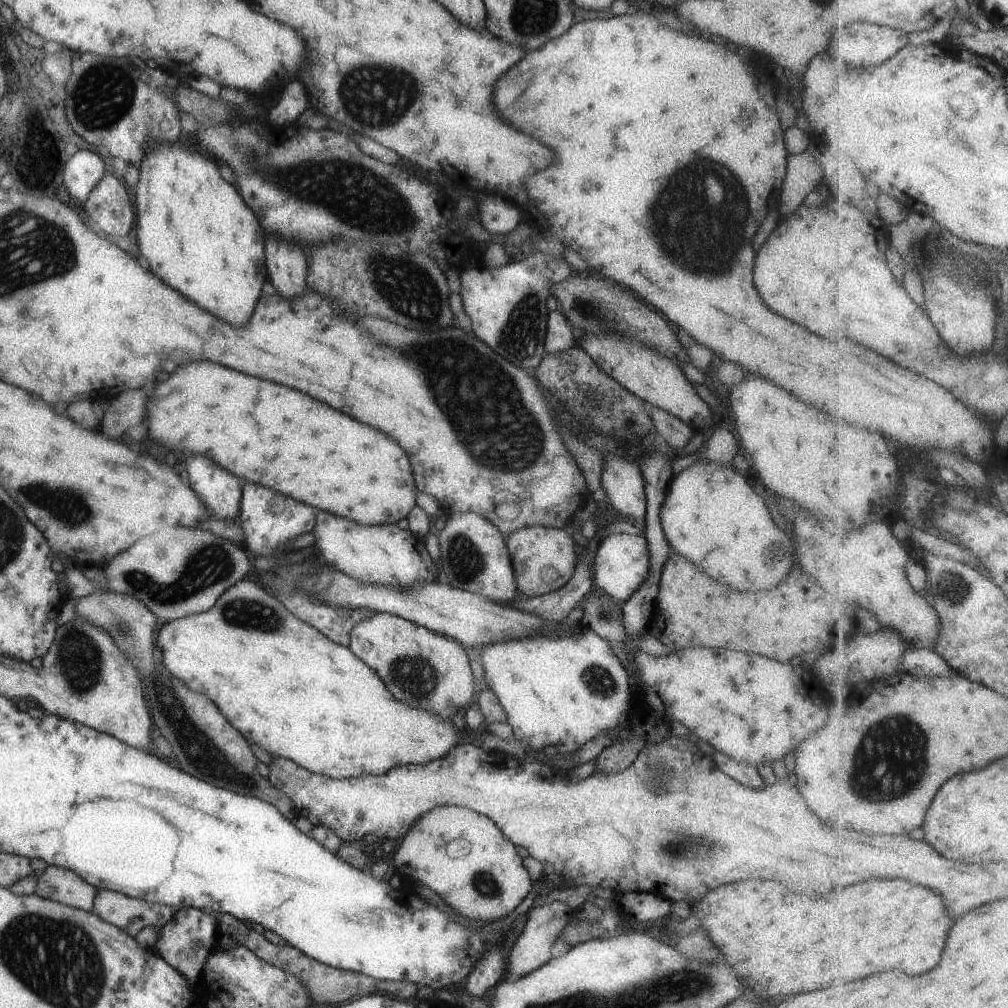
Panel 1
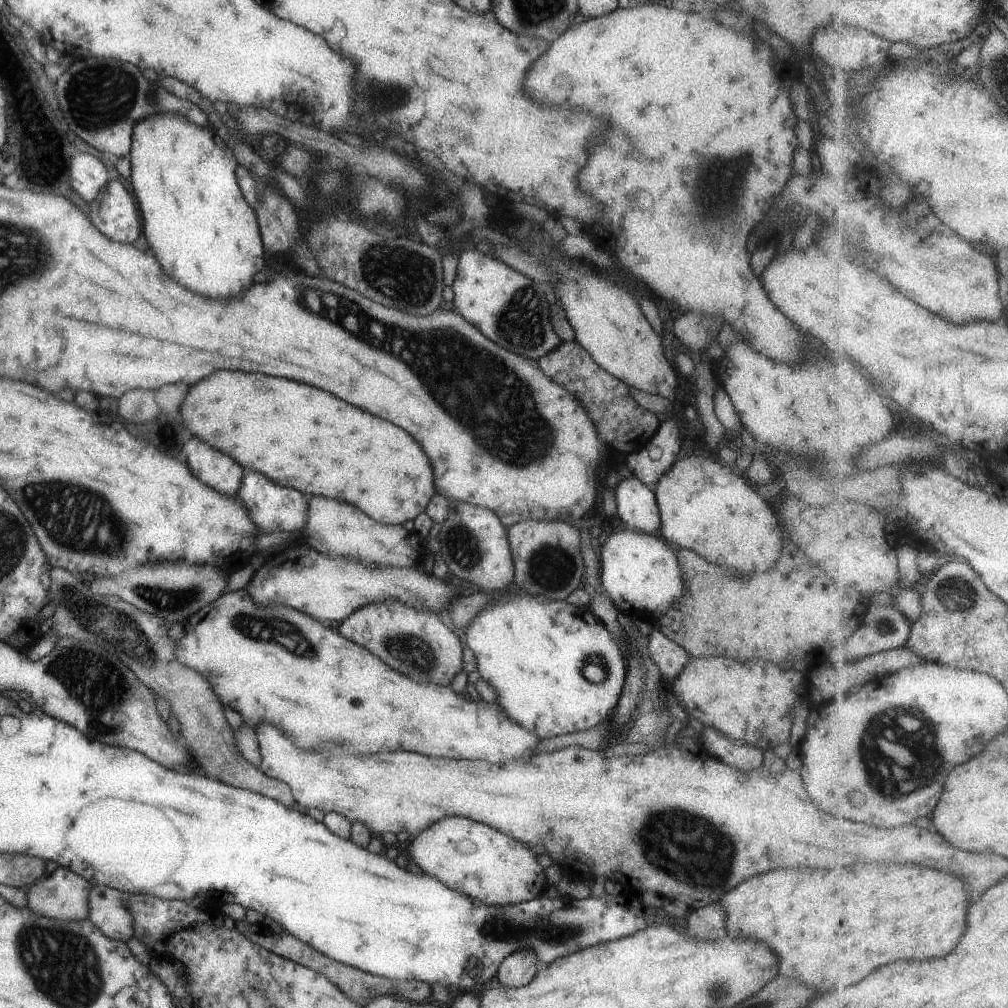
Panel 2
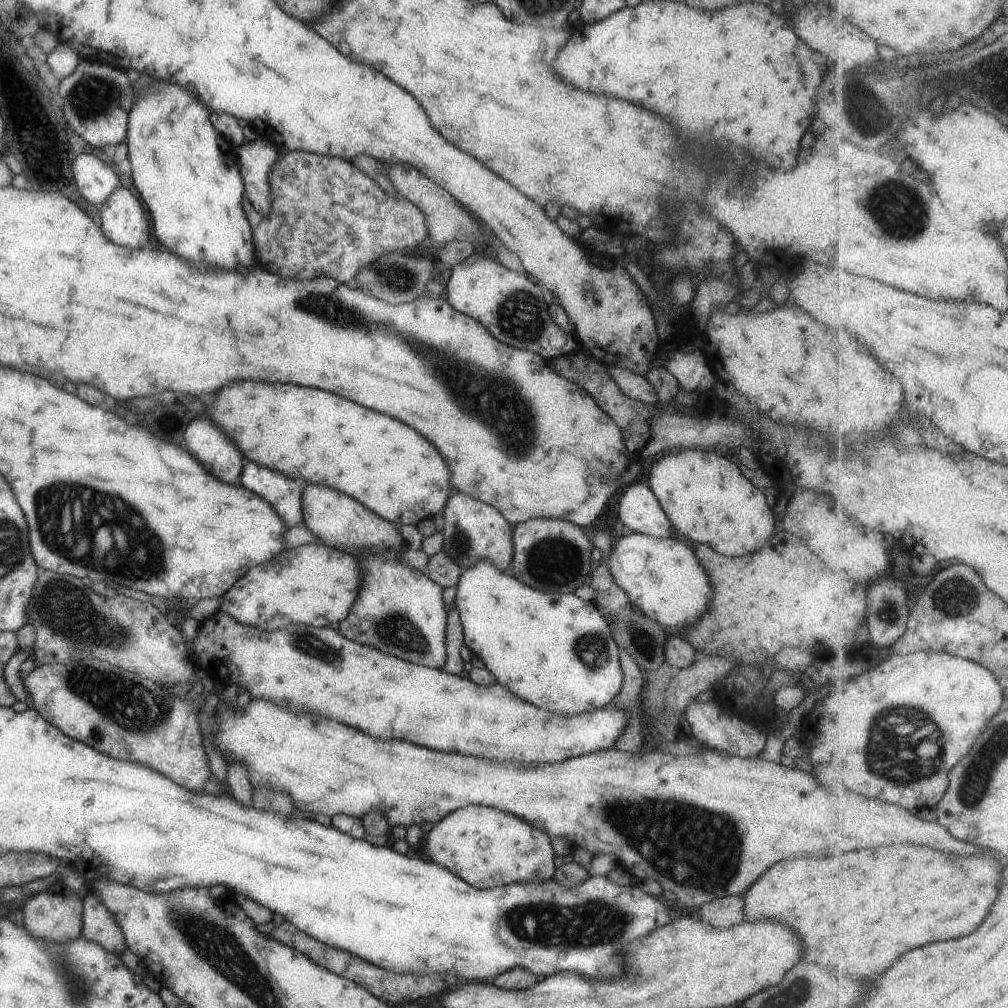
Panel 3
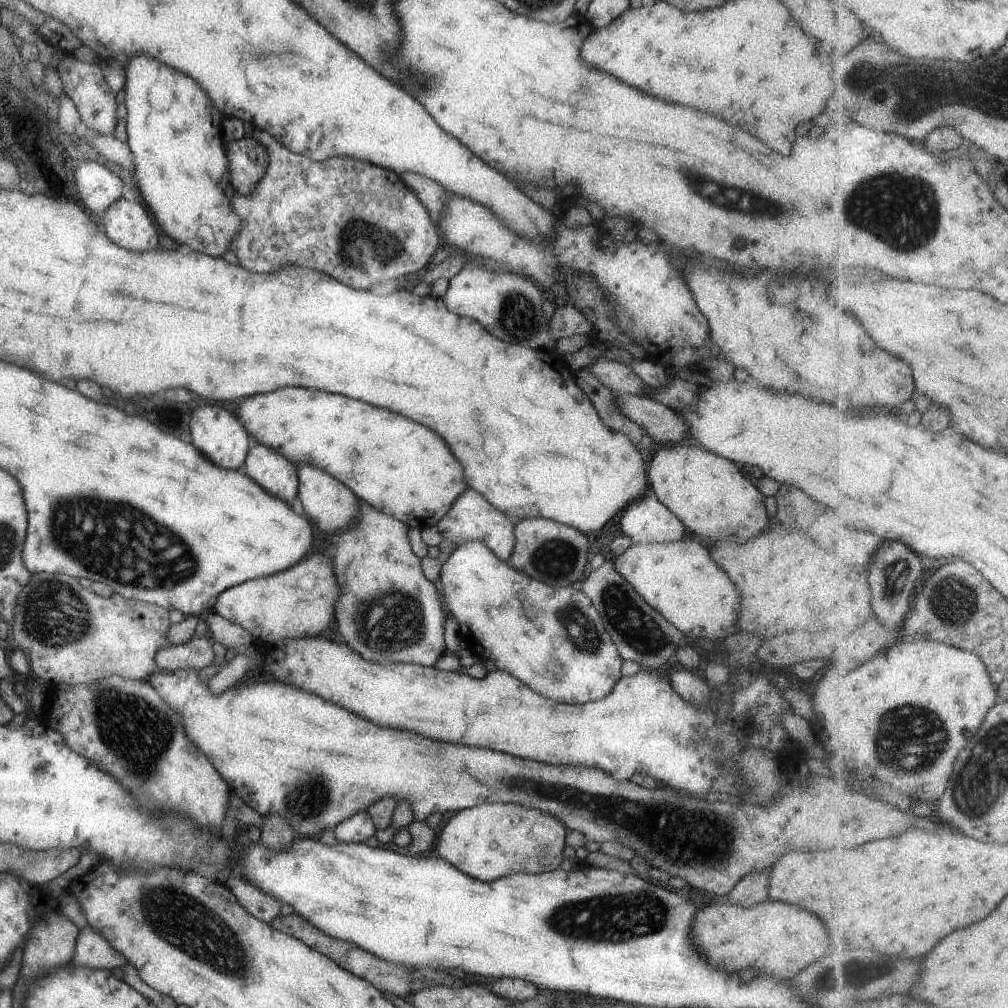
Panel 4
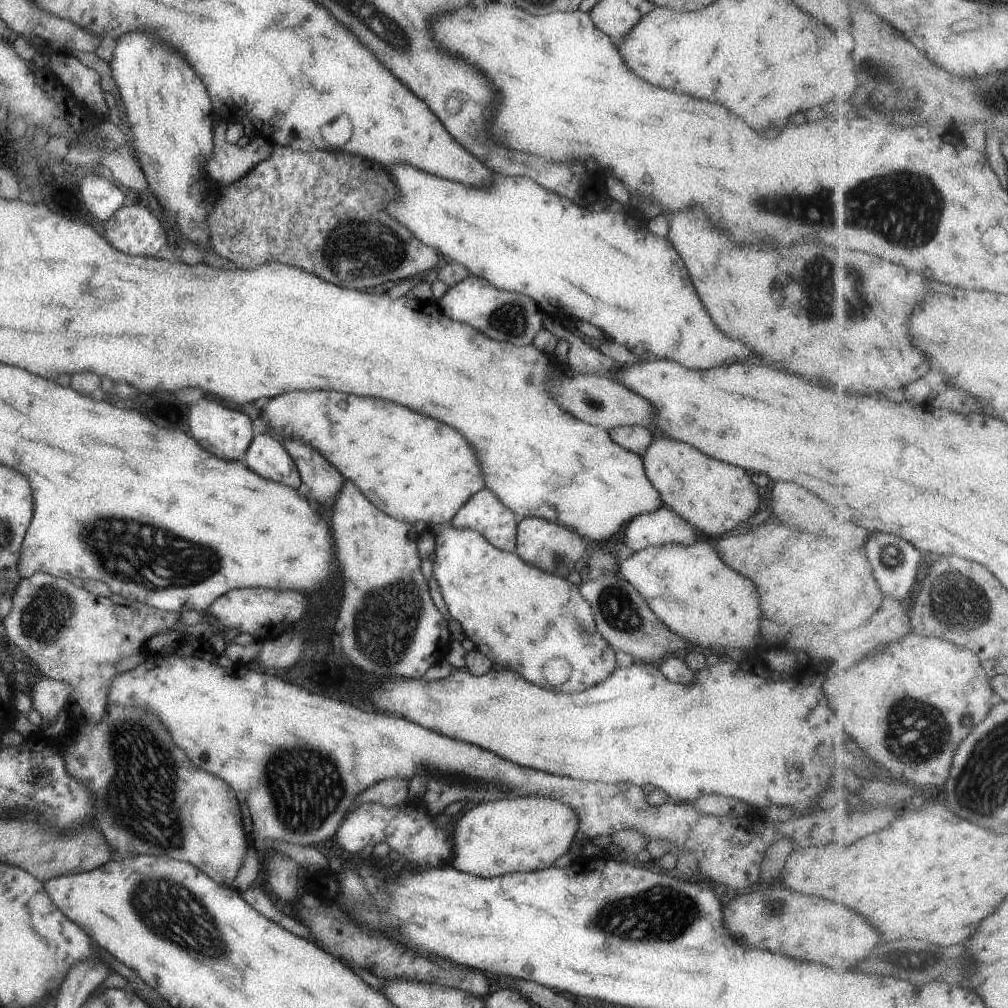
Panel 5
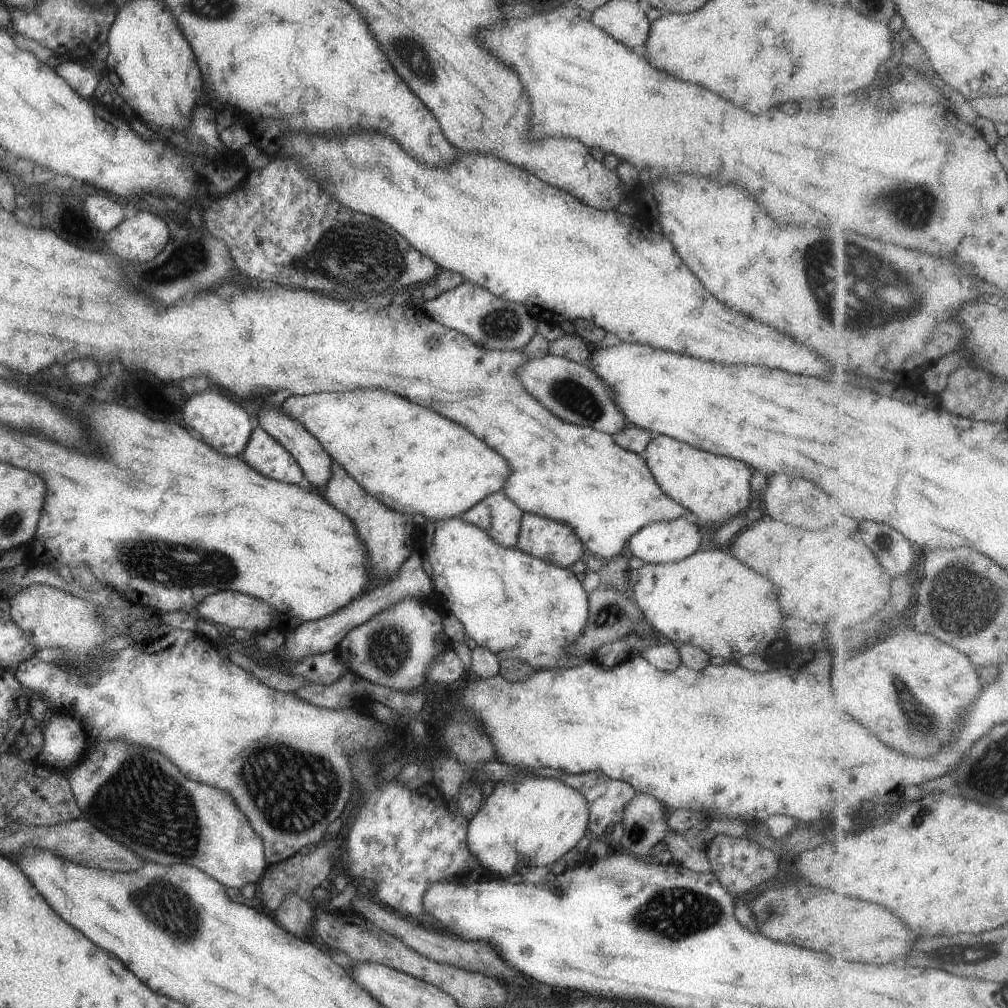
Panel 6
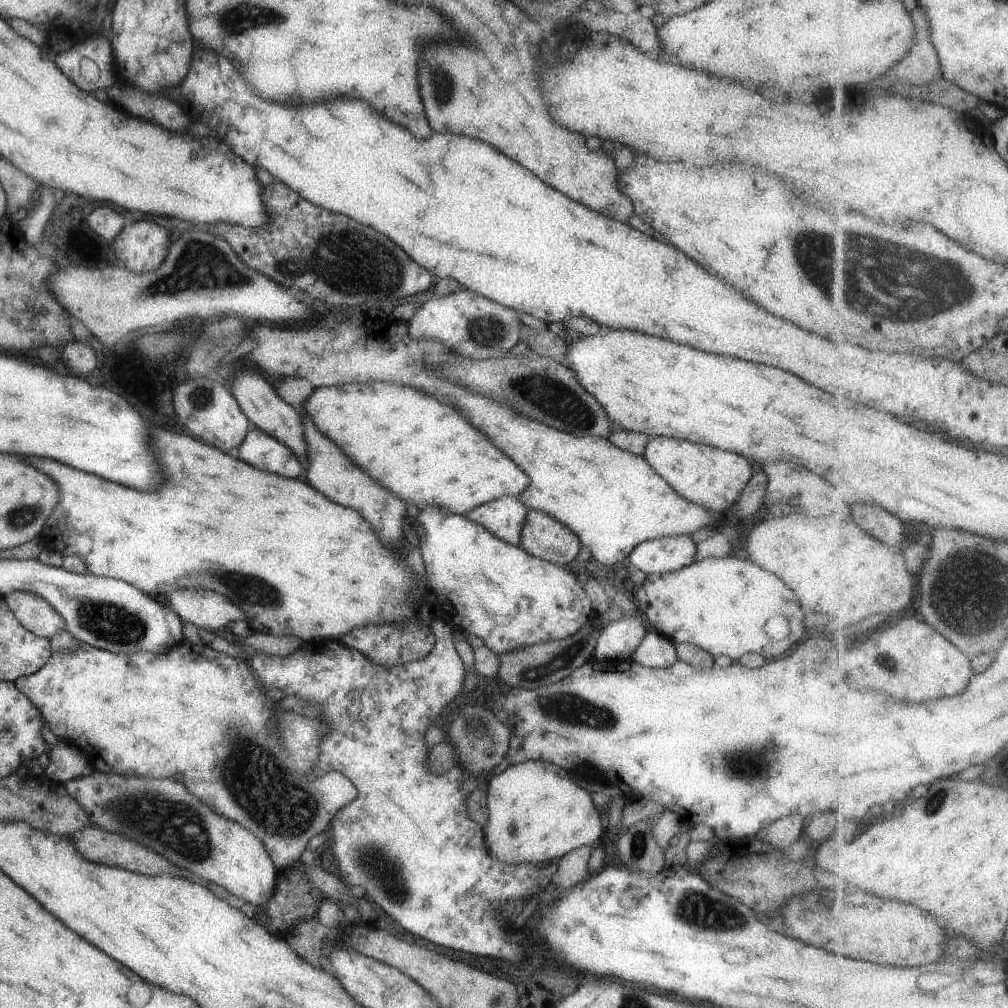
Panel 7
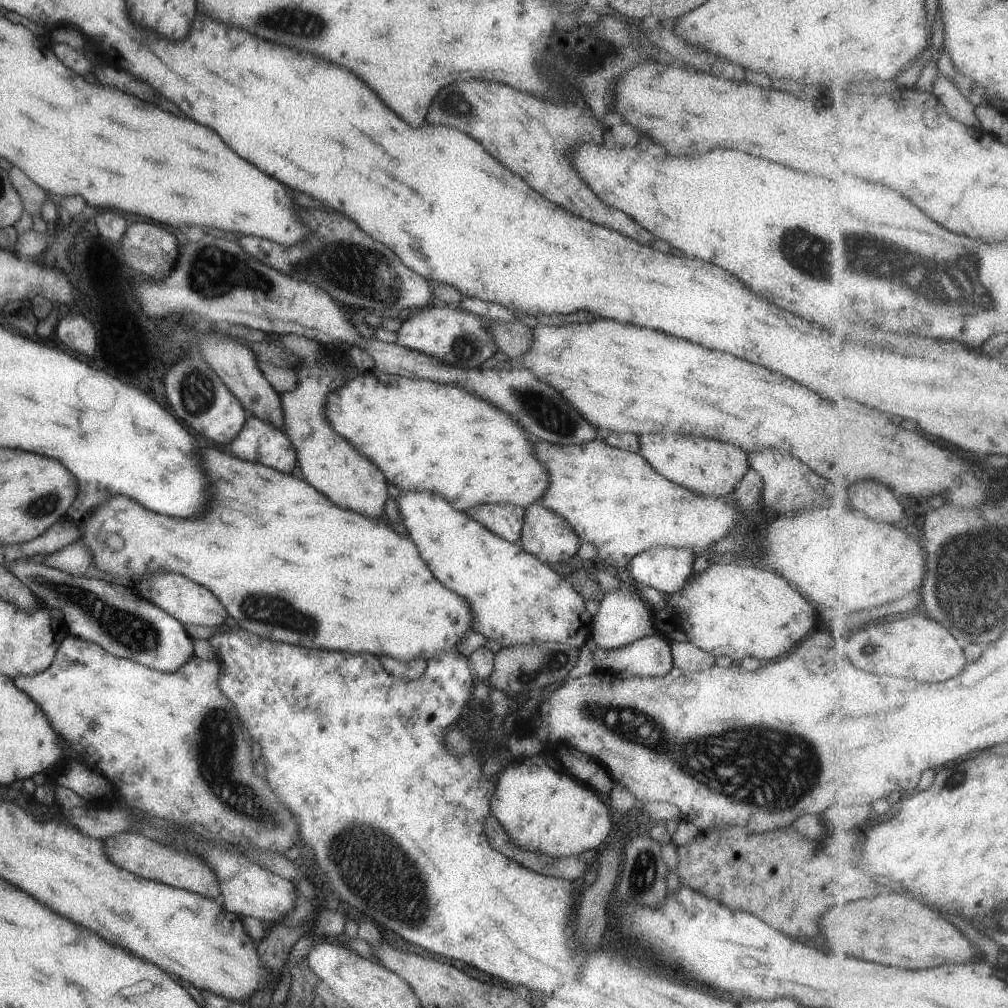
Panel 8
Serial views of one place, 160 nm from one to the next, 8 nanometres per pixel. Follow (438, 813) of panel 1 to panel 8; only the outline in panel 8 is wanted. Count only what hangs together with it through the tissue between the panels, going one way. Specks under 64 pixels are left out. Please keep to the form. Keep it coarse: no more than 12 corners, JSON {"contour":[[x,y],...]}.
{"contour":[[549,758],[498,775],[493,816],[553,858],[597,848],[606,800]]}

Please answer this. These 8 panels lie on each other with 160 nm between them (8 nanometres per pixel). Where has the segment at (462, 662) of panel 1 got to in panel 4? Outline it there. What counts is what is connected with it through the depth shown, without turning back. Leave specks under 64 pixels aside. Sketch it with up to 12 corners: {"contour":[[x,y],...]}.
{"contour":[[357,500],[335,538],[337,632],[371,662],[446,650],[408,526]]}

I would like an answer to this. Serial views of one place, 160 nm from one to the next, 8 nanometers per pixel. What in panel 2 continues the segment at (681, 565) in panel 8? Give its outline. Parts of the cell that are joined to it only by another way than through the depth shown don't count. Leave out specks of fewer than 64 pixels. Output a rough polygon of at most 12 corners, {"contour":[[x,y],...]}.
{"contour":[[632,476],[612,492],[627,528],[657,533],[660,516],[652,488]]}

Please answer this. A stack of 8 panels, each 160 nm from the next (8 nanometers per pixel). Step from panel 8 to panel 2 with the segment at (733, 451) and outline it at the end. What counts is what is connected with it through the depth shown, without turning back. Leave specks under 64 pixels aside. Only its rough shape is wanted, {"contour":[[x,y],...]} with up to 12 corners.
{"contour":[[681,458],[653,491],[657,534],[739,574],[783,544],[727,466]]}

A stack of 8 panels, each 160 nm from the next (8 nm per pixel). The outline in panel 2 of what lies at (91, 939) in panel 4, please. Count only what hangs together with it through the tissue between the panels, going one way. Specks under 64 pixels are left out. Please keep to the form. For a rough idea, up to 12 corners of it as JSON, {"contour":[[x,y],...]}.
{"contour":[[93,886],[88,919],[106,936],[127,941],[132,916],[125,892]]}

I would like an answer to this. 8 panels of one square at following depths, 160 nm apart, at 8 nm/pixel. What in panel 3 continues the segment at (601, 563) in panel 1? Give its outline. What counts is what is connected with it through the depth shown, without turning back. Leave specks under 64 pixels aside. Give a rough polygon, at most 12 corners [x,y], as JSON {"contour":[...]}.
{"contour":[[620,536],[606,565],[671,632],[703,614],[709,580],[677,539]]}

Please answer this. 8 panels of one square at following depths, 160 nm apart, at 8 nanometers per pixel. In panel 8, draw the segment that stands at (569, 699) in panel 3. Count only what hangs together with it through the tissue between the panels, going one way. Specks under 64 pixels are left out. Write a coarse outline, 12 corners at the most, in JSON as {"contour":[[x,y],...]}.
{"contour":[[438,494],[409,538],[495,648],[591,638],[582,596]]}

